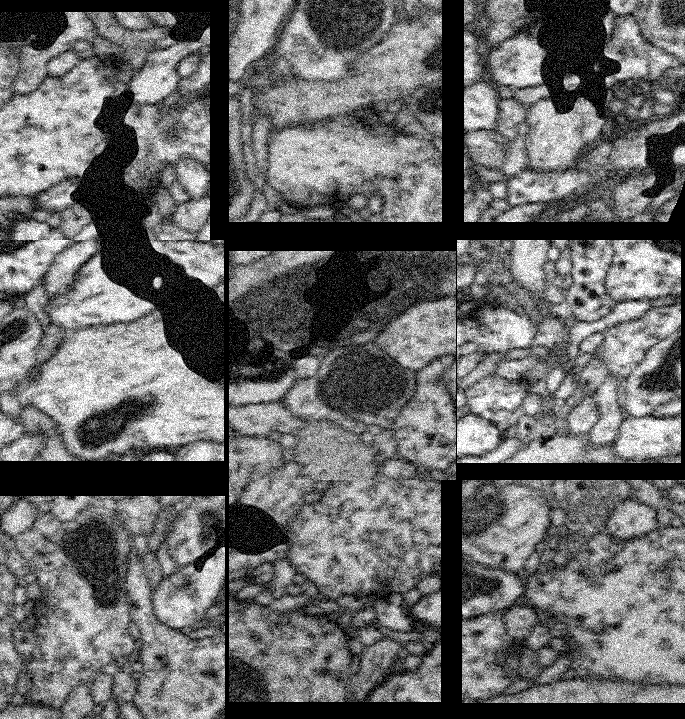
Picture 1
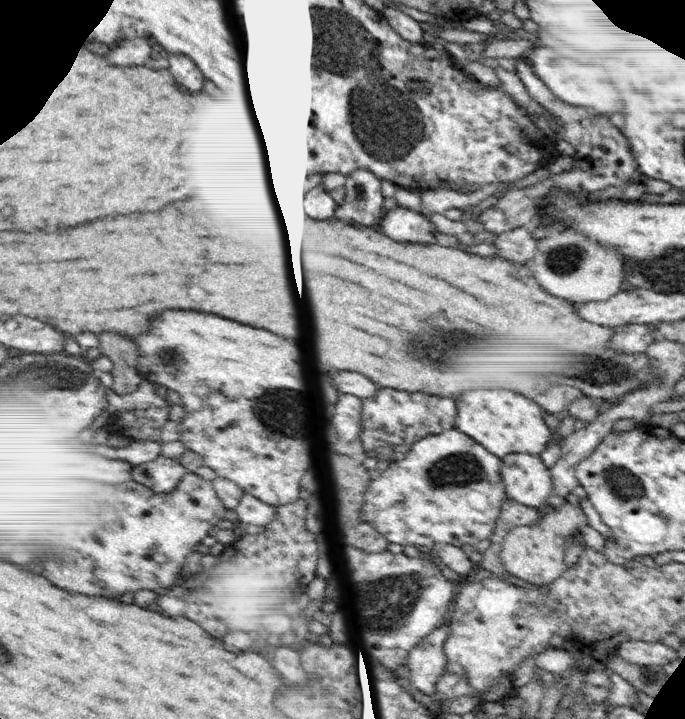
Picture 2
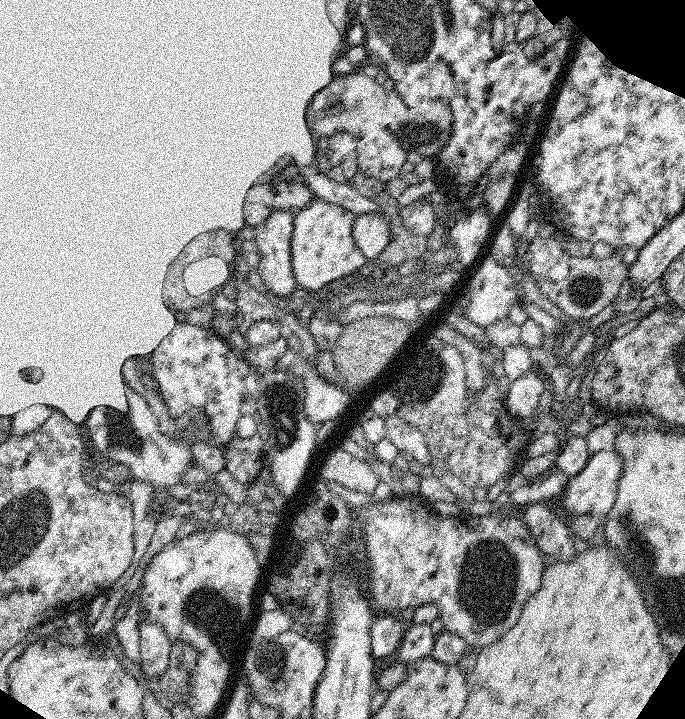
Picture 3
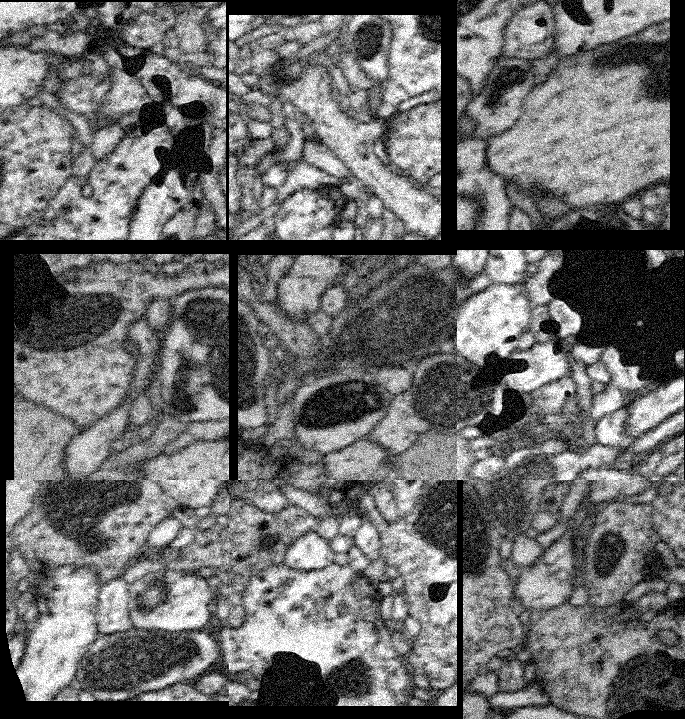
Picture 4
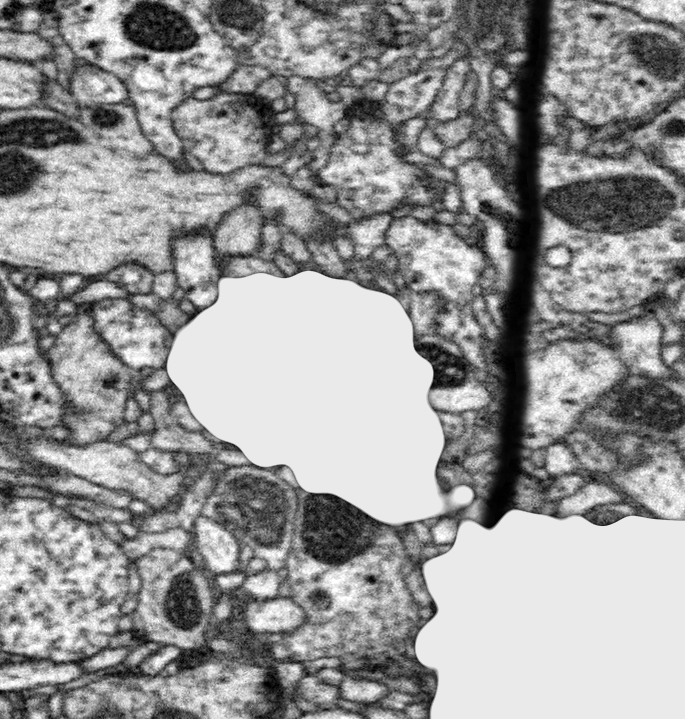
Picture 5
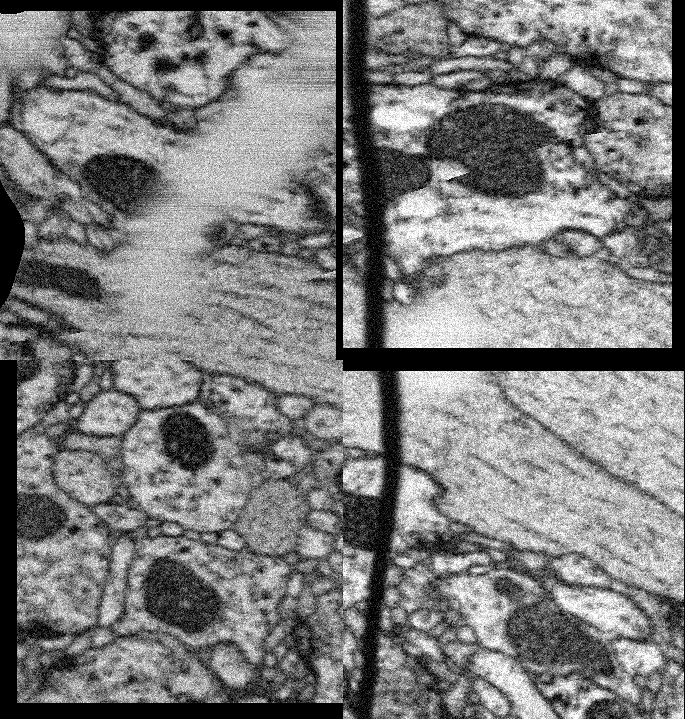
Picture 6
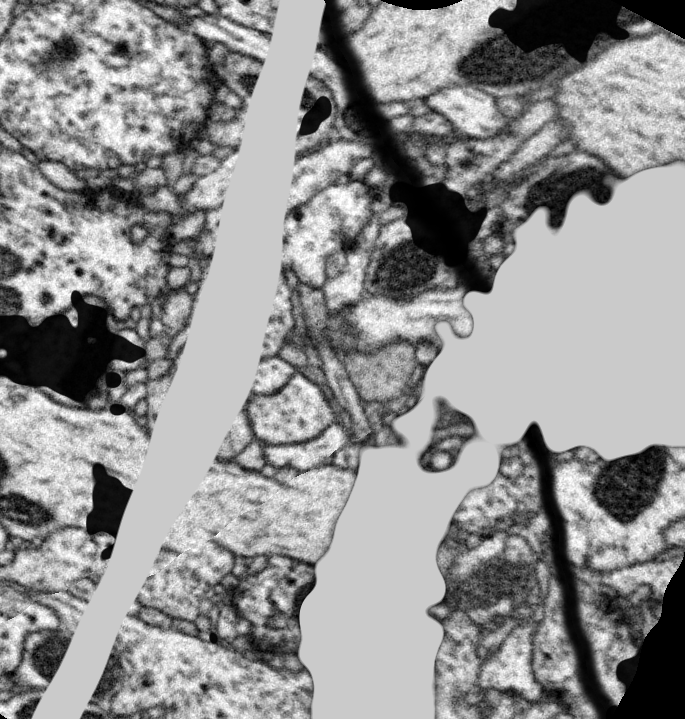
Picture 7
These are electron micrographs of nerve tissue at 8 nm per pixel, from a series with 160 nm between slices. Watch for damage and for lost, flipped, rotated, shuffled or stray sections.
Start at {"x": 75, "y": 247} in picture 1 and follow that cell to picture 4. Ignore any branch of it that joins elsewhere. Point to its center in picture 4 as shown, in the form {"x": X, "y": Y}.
{"x": 530, "y": 35}

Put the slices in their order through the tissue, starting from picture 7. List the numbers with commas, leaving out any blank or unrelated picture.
7, 3, 5, 4, 1, 2, 6

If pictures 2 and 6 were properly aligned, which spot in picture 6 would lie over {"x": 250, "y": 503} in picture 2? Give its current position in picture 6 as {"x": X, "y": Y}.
{"x": 354, "y": 618}

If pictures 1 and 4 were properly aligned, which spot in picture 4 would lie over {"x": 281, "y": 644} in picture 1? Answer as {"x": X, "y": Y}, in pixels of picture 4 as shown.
{"x": 683, "y": 628}

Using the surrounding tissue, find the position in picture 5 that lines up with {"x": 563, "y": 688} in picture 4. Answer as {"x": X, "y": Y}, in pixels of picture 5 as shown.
{"x": 255, "y": 713}

